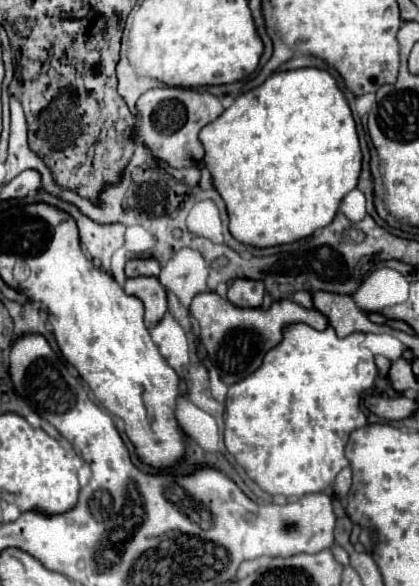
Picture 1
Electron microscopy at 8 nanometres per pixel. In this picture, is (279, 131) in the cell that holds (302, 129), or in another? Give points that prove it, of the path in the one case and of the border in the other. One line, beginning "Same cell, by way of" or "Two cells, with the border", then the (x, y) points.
Same cell, by way of (290, 131)

